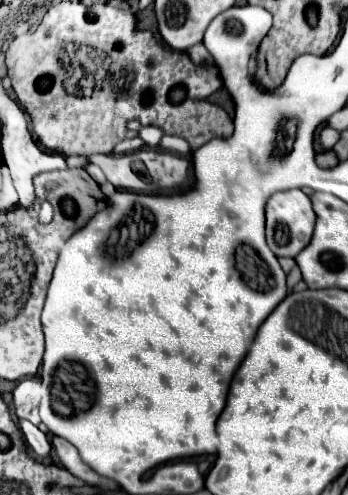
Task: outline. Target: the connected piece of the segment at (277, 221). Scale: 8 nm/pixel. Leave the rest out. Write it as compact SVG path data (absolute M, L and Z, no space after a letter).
M302 190L276 192L268 198L264 210L266 210L266 242L268 242L270 250L278 258L280 256L294 258L296 254L300 254L300 250L304 250L308 246L312 232L314 232L314 222L316 222L310 198Z

